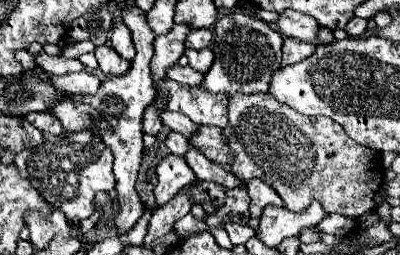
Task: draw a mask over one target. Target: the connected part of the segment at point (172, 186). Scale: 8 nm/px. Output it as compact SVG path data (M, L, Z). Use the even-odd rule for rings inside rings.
M168 155L162 159L162 163L156 167L158 185L154 187L156 205L166 205L184 185L192 183L196 177L192 169L188 169L188 163L182 157Z

